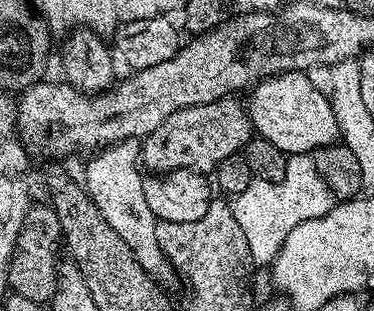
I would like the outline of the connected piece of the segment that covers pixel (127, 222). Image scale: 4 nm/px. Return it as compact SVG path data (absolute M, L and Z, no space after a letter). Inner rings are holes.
M134 139L119 141L117 145L105 146L91 157L94 158L86 165L84 188L92 203L96 203L100 215L108 219L108 227L112 227L112 231L116 231L116 235L120 235L120 239L128 243L128 247L134 252L136 263L140 263L140 267L148 271L152 280L159 283L175 280L174 267L156 239L159 220L152 215L148 199L144 199L144 173L140 168L139 142Z

